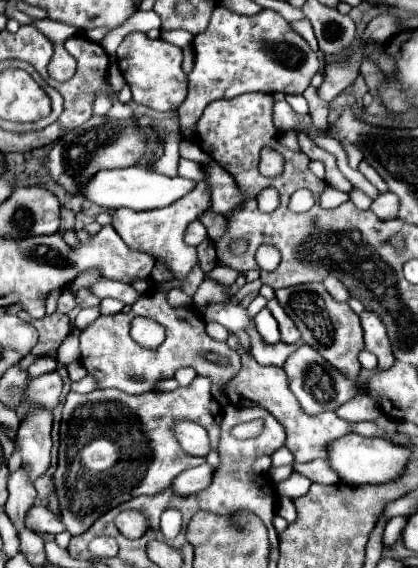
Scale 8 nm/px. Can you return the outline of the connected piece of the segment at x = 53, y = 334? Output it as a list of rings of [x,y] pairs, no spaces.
[[[19,312],[17,314],[21,320],[35,324],[39,330],[39,342],[35,344],[35,348],[31,350],[35,356],[43,356],[47,352],[53,352],[61,346],[61,342],[65,340],[65,336],[69,334],[69,318],[65,314],[51,314],[51,316],[43,316],[43,318],[31,318],[27,312]]]

